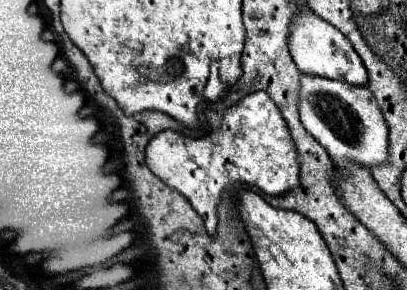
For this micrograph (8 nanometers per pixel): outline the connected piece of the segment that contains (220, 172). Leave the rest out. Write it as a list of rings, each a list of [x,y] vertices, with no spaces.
[[[253,92],[227,108],[211,134],[199,140],[171,130],[157,134],[145,150],[145,162],[157,178],[191,202],[193,210],[205,220],[209,236],[217,234],[217,206],[227,186],[247,184],[269,196],[283,196],[299,186],[301,170],[287,122],[265,92]]]

